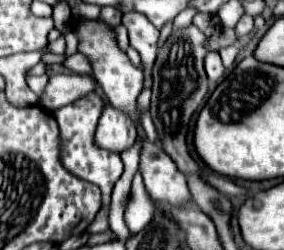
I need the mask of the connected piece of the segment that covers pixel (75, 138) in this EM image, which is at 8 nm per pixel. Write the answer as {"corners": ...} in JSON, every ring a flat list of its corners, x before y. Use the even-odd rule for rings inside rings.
{"corners":[[90,92,84,98,72,102,70,106,58,108,54,112,54,118,60,126,60,160,62,160,62,166,70,174,74,174,76,178,96,184,102,190,102,204,108,206,112,188,124,172,124,164,122,164,118,154,110,152,110,150,100,150,94,142,94,130,96,130,98,114,102,112,102,106,104,106,104,100,98,94]]}

